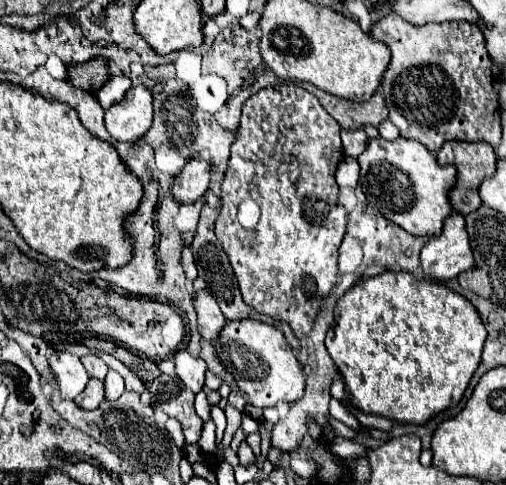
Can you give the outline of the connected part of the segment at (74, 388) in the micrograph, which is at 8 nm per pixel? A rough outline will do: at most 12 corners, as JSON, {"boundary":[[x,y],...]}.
{"boundary":[[66,352],[48,358],[60,396],[74,400],[88,382],[80,358]]}

